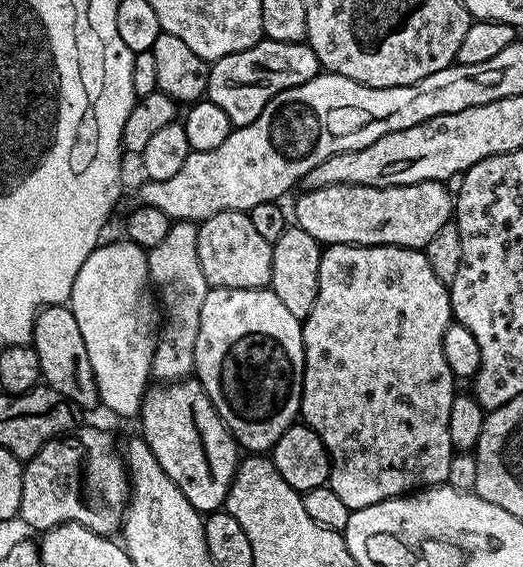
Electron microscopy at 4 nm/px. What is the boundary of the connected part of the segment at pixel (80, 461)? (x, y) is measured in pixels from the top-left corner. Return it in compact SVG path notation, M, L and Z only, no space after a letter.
M79 428L65 439L44 443L24 465L24 492L20 498L18 517L37 531L54 529L57 525L83 525L94 533L114 535L122 528L122 518L130 500L130 478L123 454L114 446L114 437L102 429Z

